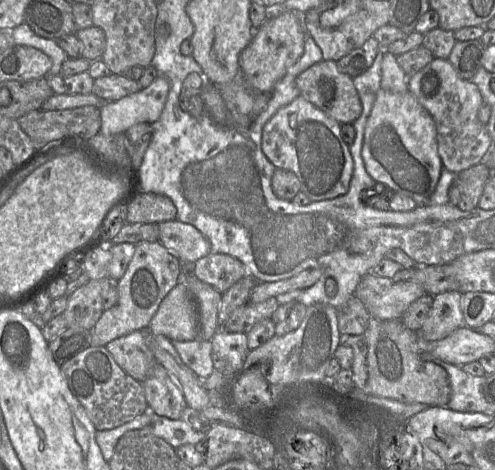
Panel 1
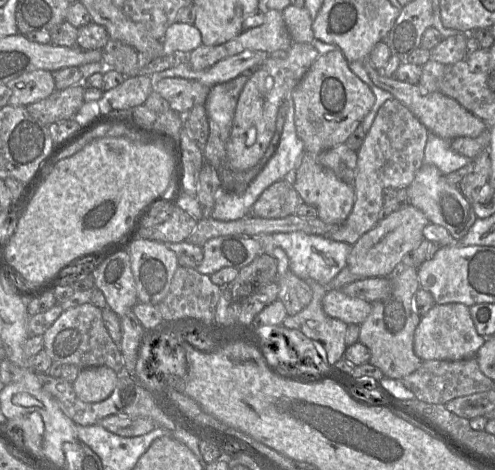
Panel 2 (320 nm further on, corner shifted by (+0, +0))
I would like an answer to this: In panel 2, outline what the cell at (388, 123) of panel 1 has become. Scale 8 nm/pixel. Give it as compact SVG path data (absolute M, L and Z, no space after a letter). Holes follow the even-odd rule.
M424 164L406 191L410 205L421 210L431 223L446 228L455 241L460 241L477 219L472 203L467 200L457 186L449 184L446 176L434 165Z

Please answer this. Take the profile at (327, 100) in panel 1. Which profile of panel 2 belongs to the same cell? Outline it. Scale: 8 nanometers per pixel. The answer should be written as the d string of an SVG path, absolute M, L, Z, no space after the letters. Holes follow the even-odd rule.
M339 48L318 56L292 96L296 132L308 154L320 154L345 143L375 103L372 90L350 69Z

